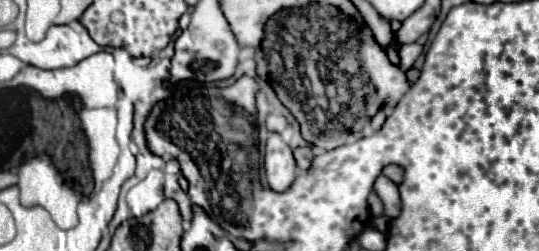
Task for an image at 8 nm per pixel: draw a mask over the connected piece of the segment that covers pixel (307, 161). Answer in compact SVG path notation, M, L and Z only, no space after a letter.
M311 146L295 148L295 150L293 150L293 154L295 154L295 160L297 160L297 166L299 166L299 170L307 170L307 168L311 166L311 160L313 160L313 156L315 156L315 152L313 152L313 148L311 148Z

